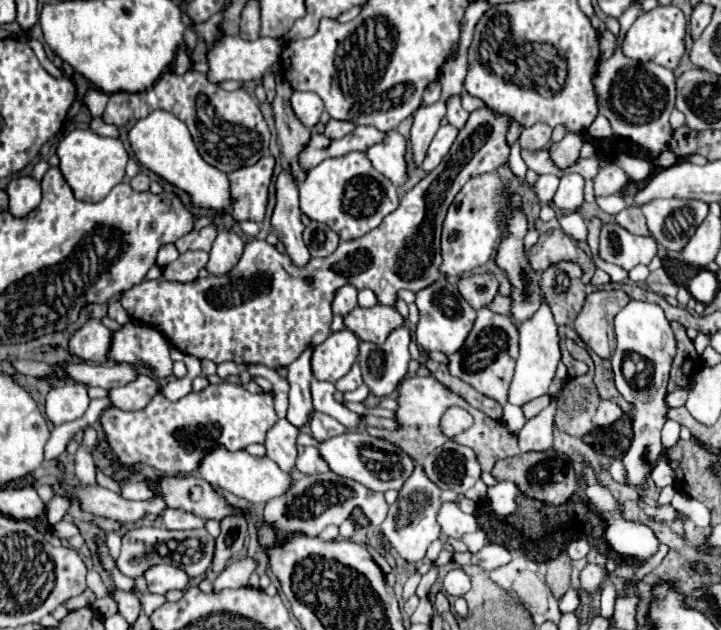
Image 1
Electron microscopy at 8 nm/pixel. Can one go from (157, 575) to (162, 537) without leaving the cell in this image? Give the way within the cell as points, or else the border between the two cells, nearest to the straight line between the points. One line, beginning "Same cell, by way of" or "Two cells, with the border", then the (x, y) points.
Two cells, with the border (143, 577), (152, 566), (157, 566), (158, 564), (169, 564), (170, 566), (176, 565), (183, 568), (184, 572), (188, 573), (188, 576), (193, 581)

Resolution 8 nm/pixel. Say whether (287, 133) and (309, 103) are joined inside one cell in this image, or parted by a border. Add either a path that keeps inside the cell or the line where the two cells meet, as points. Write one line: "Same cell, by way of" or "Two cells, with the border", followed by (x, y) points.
Two cells, with the border (294, 90), (290, 98), (292, 110), (296, 118), (299, 118), (304, 126), (311, 129)

